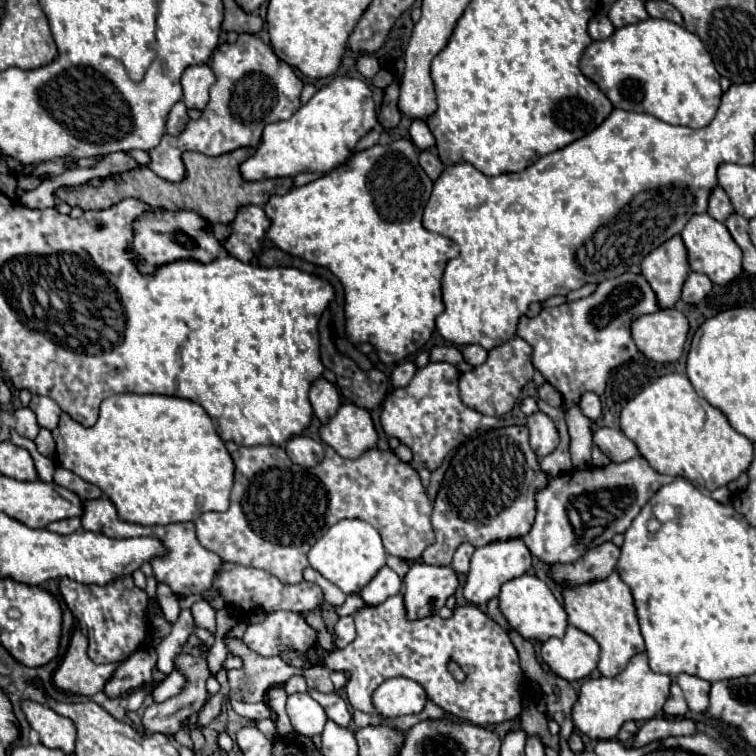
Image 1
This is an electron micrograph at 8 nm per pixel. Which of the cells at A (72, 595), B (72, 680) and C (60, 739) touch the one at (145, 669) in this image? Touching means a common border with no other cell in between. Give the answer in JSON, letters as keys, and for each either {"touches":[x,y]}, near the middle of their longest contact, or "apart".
{"A":{"touches":[133,652]},"B":{"touches":[111,676]},"C":"apart"}

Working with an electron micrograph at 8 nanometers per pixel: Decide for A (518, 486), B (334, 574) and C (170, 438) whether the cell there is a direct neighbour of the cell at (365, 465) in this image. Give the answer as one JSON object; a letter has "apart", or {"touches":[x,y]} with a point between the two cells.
{"A":{"touches":[432,529]},"B":{"touches":[342,520]},"C":{"touches":[229,495]}}

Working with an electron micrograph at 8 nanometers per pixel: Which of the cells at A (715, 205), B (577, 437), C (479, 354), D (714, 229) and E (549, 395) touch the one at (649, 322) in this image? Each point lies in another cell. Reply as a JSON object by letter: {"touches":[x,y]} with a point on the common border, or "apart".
{"A":"apart","B":{"touches":[631,323]},"C":"apart","D":"apart","E":"apart"}

